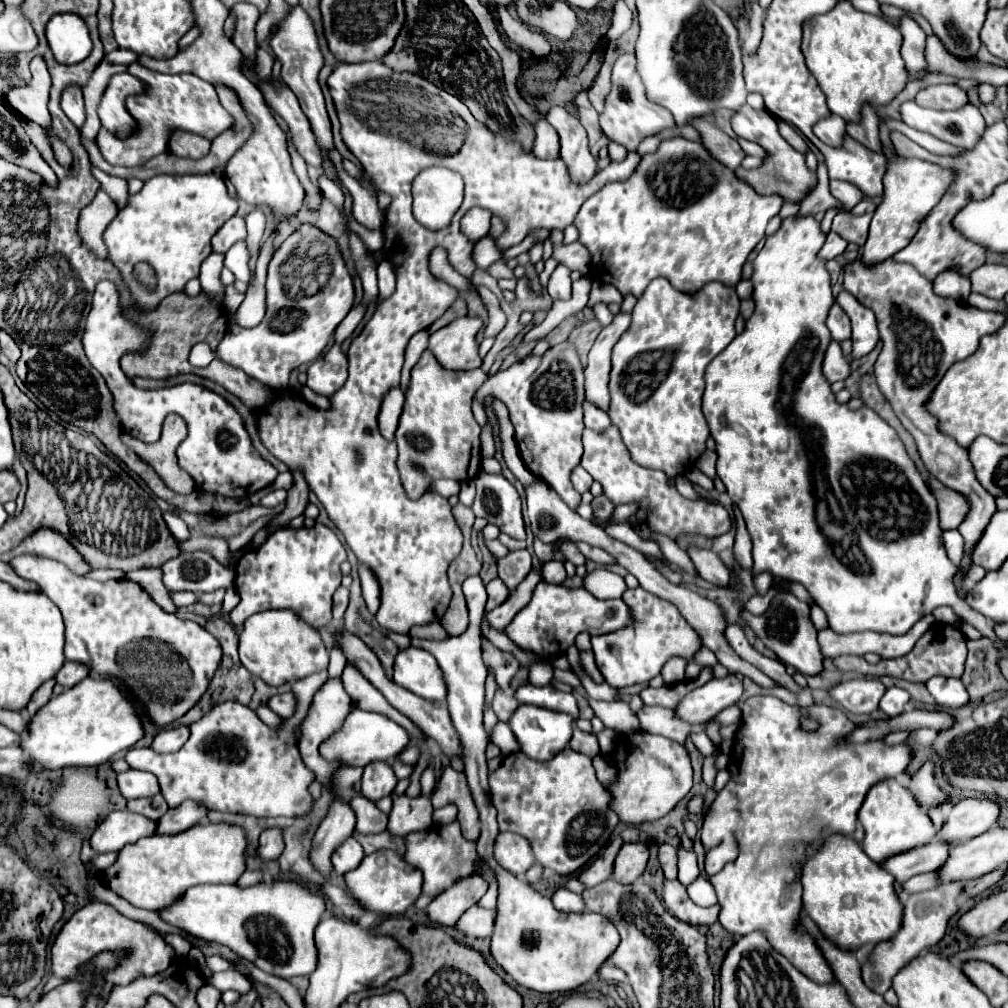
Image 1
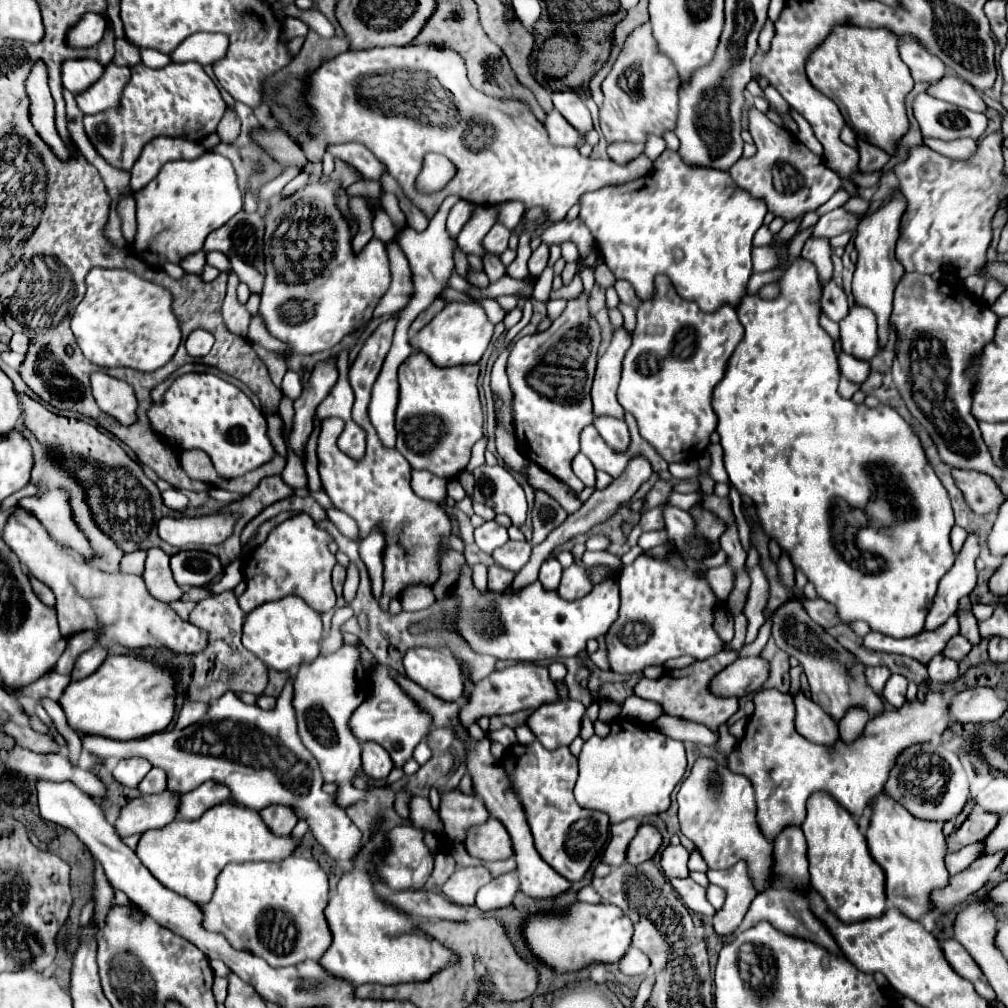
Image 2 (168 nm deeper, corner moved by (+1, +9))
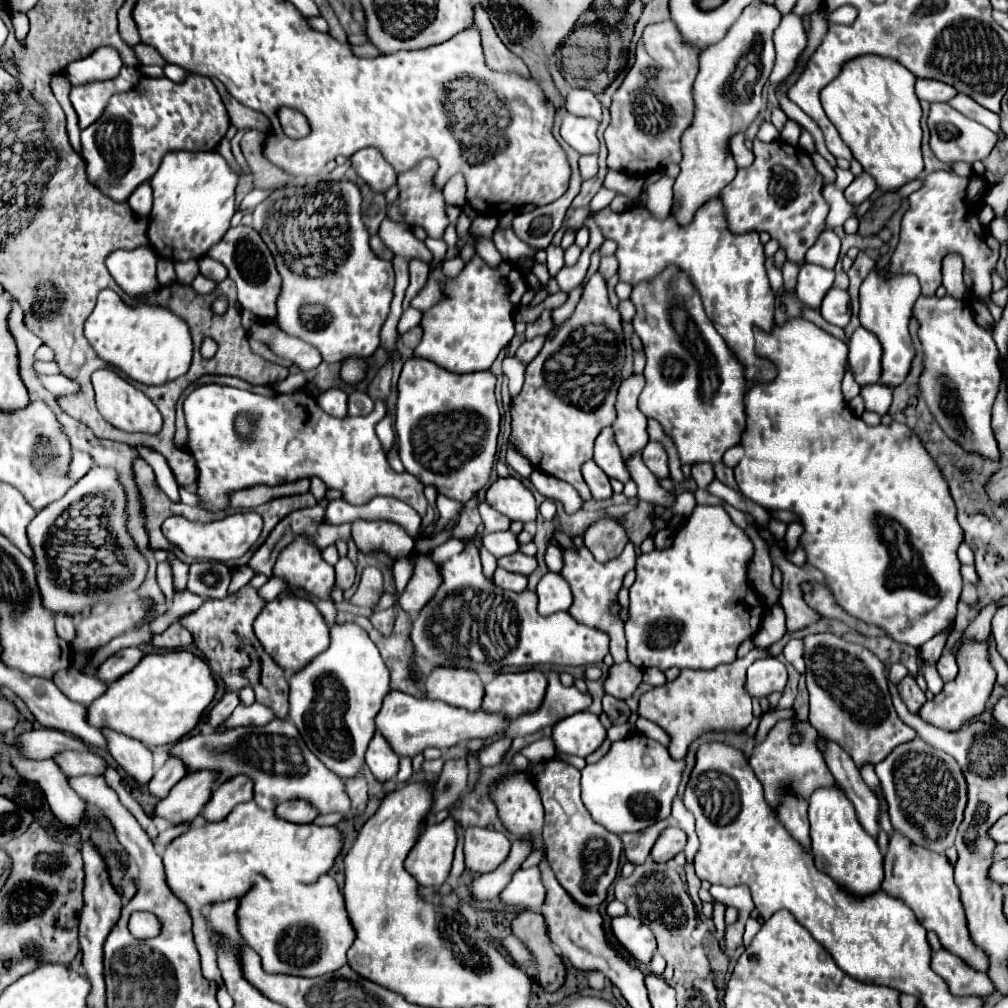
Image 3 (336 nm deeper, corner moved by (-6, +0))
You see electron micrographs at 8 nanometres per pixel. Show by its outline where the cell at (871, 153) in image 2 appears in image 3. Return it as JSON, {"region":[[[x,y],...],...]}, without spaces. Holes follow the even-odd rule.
{"region":[[[862,172],[862,174],[856,176],[854,182],[846,188],[844,196],[846,196],[846,200],[848,200],[850,204],[862,204],[864,200],[870,198],[870,194],[872,194],[876,188],[878,188],[876,180],[874,180],[868,172]]]}

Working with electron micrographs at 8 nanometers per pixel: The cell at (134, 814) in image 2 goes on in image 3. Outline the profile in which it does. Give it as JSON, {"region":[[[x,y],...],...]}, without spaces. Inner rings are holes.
{"region":[[[212,772],[190,774],[182,778],[182,782],[178,782],[164,800],[156,804],[154,816],[164,818],[172,824],[188,824],[200,814],[212,790],[214,790]]]}

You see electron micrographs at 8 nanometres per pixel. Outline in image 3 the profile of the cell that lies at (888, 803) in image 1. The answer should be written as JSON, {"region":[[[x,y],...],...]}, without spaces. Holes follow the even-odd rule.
{"region":[[[894,830],[890,834],[888,852],[884,856],[884,874],[886,874],[886,878],[882,882],[882,890],[888,896],[900,896],[902,902],[912,908],[918,922],[926,930],[932,930],[938,934],[942,946],[948,952],[962,956],[962,960],[968,962],[976,970],[982,970],[982,972],[988,970],[986,954],[982,954],[982,950],[978,950],[970,942],[960,894],[958,894],[958,888],[952,878],[952,864],[944,854],[934,854],[922,846],[916,846],[902,832]]]}

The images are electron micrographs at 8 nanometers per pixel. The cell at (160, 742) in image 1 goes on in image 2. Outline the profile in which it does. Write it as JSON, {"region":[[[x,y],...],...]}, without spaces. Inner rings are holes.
{"region":[[[185,701],[183,709],[179,713],[179,719],[177,719],[175,729],[185,729],[185,727],[197,723],[207,713],[207,709],[209,709],[207,703],[201,703],[201,701]]]}

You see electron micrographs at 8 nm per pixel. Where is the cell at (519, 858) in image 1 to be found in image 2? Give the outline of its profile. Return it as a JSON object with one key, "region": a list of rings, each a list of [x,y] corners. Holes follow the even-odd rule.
{"region":[[[495,817],[481,825],[473,825],[463,841],[467,853],[481,861],[499,861],[513,855],[513,845],[507,829]]]}

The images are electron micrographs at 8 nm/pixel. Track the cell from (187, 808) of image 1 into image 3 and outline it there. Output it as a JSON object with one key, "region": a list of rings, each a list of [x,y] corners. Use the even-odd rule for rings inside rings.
{"region":[[[246,776],[232,778],[230,782],[224,782],[212,792],[210,800],[200,812],[200,818],[206,822],[220,822],[234,806],[238,806],[240,802],[250,802],[250,800],[252,800],[250,778]]]}

